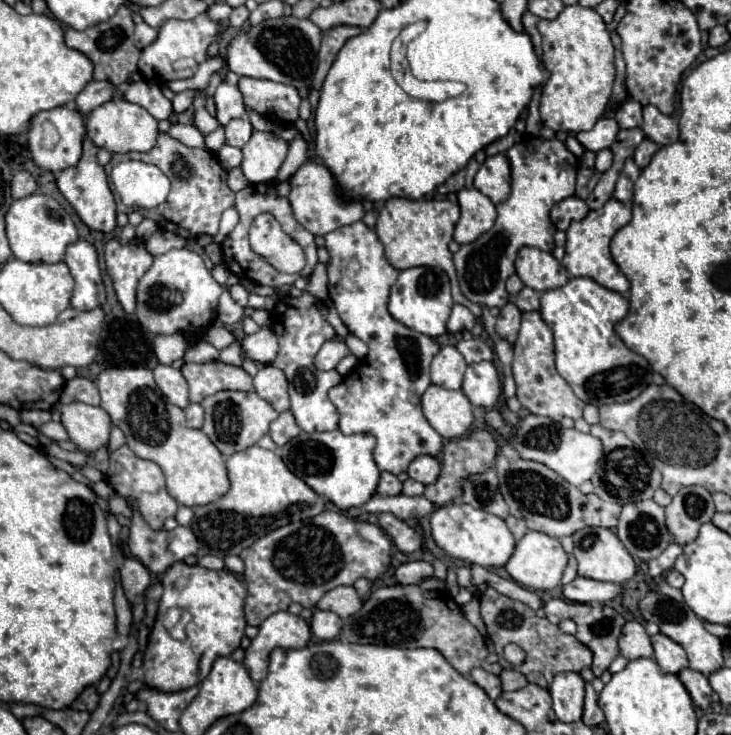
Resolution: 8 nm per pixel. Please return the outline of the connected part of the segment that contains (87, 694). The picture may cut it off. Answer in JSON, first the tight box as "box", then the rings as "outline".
{"box":[72,685,100,713],"outline":[[[92,685],[92,687],[86,687],[86,689],[78,695],[78,699],[72,703],[72,709],[90,711],[90,713],[92,713],[92,711],[96,709],[98,701],[100,701],[100,695],[96,695],[96,687]]]}

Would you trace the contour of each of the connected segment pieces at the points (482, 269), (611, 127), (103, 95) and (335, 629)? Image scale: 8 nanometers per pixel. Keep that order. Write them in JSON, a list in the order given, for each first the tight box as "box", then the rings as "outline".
[{"box":[454,137,578,307],"outline":[[[542,137],[528,139],[524,143],[514,145],[506,155],[510,157],[510,167],[512,167],[512,193],[510,193],[510,197],[504,203],[496,205],[498,219],[496,219],[494,227],[490,231],[482,233],[482,237],[478,237],[474,243],[462,245],[460,251],[454,253],[454,267],[456,267],[462,295],[470,303],[482,303],[486,307],[504,307],[508,303],[508,293],[506,293],[504,283],[514,273],[514,259],[522,247],[528,245],[528,247],[538,247],[542,251],[554,249],[556,227],[550,221],[550,209],[554,207],[556,201],[562,201],[562,199],[574,195],[574,183],[576,183],[576,171],[578,171],[578,159],[558,139],[554,139],[554,141],[548,141]]]},{"box":[576,117,620,153],"outline":[[[602,117],[602,119],[596,121],[594,129],[578,133],[576,139],[578,139],[586,149],[598,153],[600,149],[606,149],[606,147],[610,147],[610,145],[614,143],[618,131],[620,131],[620,127],[618,127],[616,119],[606,119],[606,117]]]},{"box":[74,81,114,115],"outline":[[[90,81],[82,93],[76,97],[74,107],[78,113],[88,115],[92,113],[96,107],[104,105],[106,101],[110,101],[114,97],[114,85],[108,81]]]},{"box":[310,609,342,641],"outline":[[[316,609],[314,611],[314,617],[310,621],[310,631],[322,639],[322,641],[330,641],[330,639],[336,639],[338,633],[342,629],[342,619],[332,613],[332,611],[320,611]]]}]

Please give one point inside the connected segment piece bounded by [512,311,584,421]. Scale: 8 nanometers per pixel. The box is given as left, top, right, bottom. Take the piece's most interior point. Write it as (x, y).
(539, 388)

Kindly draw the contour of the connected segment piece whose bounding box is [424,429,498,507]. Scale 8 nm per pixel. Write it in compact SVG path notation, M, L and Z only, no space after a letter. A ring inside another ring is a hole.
M476 429L466 437L460 437L456 441L448 441L444 445L444 451L442 451L440 477L438 477L436 483L426 485L424 497L430 499L436 507L456 501L458 497L462 497L462 481L466 481L466 477L472 477L474 473L484 473L486 469L490 469L494 465L496 451L498 451L498 443L496 443L494 435L486 429Z

